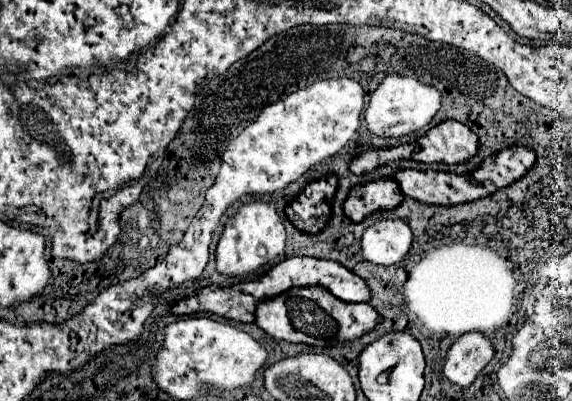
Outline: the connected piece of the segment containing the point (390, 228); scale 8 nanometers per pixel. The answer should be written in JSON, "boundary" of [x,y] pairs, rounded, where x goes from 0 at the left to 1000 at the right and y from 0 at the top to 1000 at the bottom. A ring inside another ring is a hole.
{"boundary":[[[663,549],[645,564],[631,594],[635,643],[659,663],[698,658],[715,618],[722,589],[708,554],[701,549]]]}

